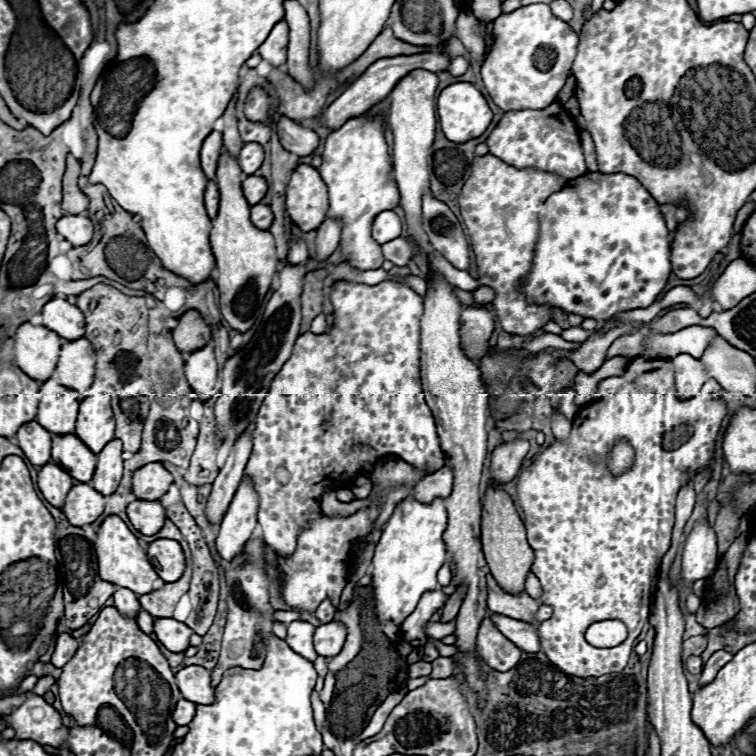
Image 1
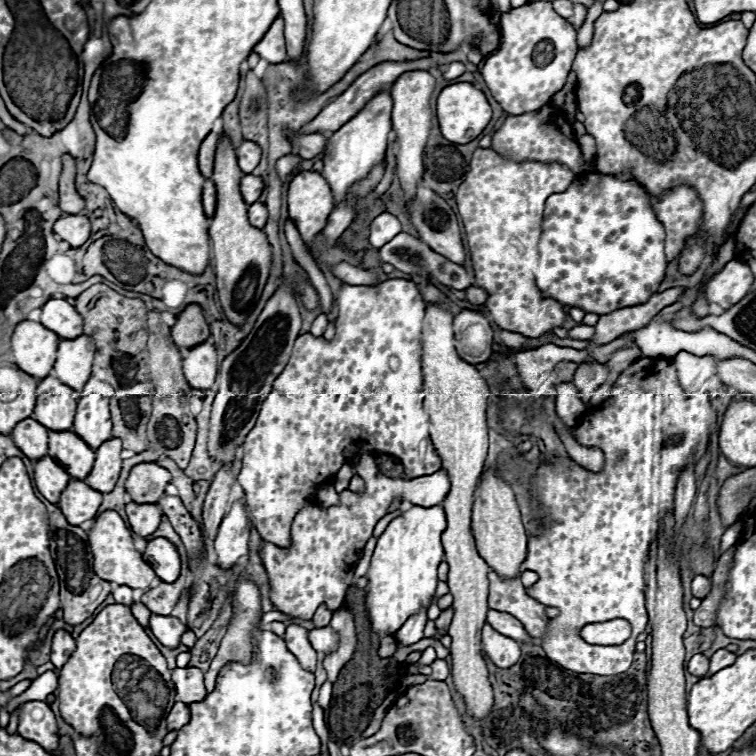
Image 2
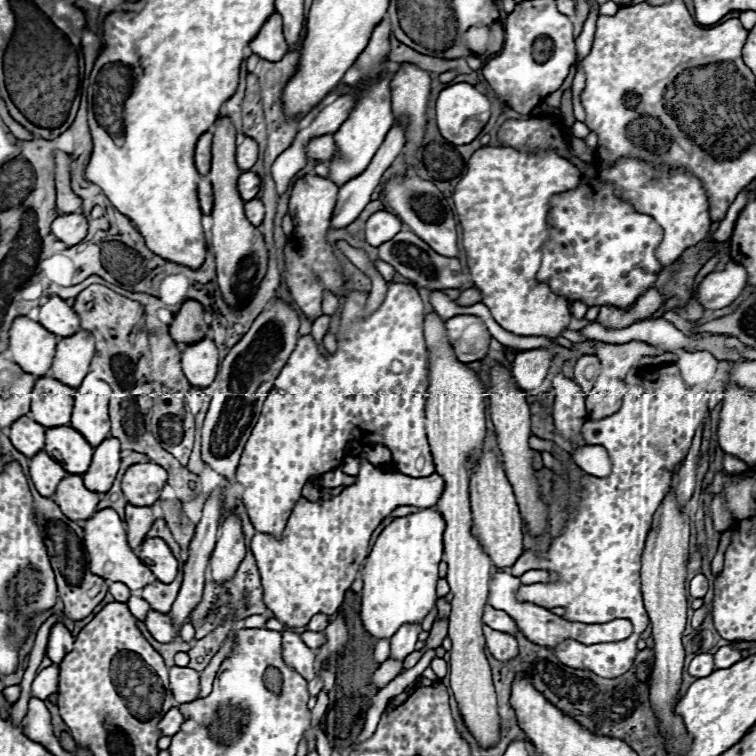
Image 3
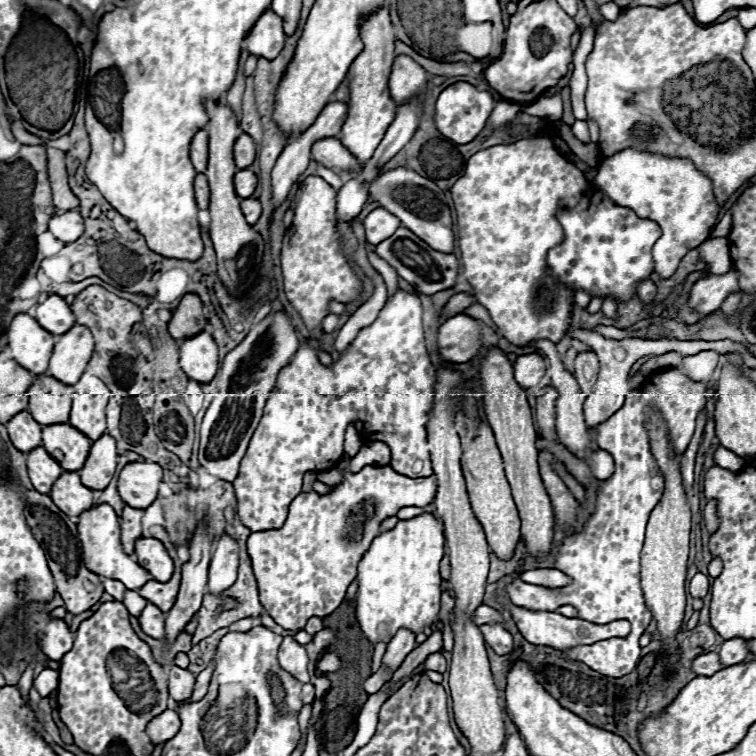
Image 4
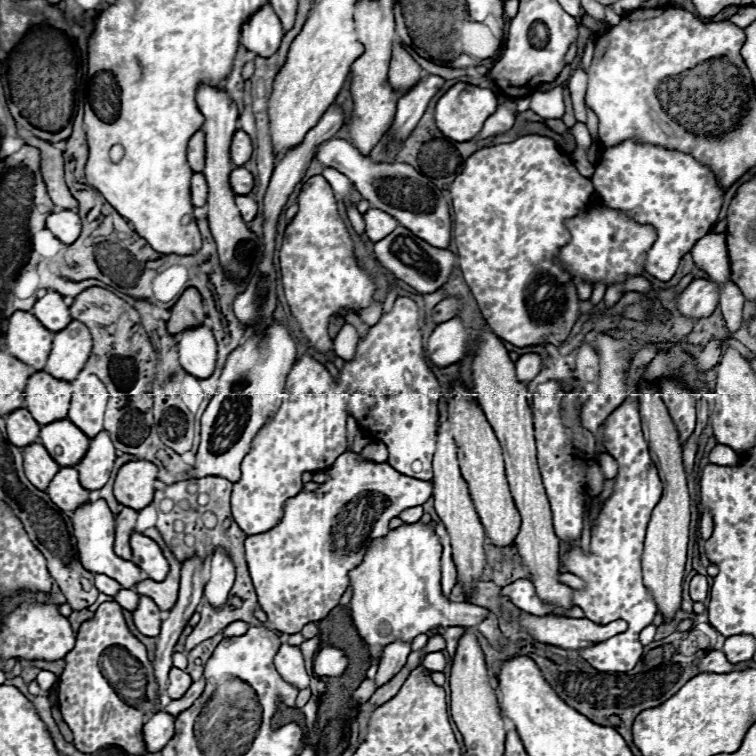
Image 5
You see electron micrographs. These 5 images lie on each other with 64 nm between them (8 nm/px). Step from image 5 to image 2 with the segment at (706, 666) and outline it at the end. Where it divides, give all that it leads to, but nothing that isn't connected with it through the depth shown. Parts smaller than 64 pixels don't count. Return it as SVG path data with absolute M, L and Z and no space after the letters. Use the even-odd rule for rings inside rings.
M696 654L688 660L687 670L690 674L694 676L704 676L709 668L709 659L703 654Z

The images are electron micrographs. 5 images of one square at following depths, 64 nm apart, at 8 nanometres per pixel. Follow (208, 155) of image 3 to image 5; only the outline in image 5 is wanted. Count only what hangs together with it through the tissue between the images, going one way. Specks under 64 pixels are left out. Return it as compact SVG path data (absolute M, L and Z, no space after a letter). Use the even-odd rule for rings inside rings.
M198 130L188 142L188 162L190 162L194 172L204 170L204 154L206 154L206 150L204 150L204 132Z

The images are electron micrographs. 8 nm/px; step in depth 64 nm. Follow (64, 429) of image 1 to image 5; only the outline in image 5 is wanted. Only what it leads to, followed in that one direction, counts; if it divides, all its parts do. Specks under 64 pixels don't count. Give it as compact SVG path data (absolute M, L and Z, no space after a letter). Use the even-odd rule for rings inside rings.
M36 372L24 390L24 406L38 424L50 424L68 418L72 386L46 372Z

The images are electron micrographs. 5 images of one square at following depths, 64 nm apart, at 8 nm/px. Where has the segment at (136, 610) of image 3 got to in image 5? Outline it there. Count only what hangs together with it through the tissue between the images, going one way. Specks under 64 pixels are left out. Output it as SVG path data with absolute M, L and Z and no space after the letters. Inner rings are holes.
M122 588L116 596L114 596L114 600L124 608L124 610L128 610L128 612L134 612L136 610L136 604L140 602L140 596L136 594L136 592L132 592L132 590L126 590L126 588Z

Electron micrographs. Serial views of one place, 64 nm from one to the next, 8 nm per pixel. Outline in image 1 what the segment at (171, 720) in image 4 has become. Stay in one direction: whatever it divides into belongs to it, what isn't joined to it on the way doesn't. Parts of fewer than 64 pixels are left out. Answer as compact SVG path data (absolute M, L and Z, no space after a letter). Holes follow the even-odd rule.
M182 698L182 700L176 704L172 718L174 718L174 722L176 722L178 726L184 726L184 724L190 724L190 720L194 718L194 714L196 714L196 704L192 704L190 700L184 700L184 698Z

